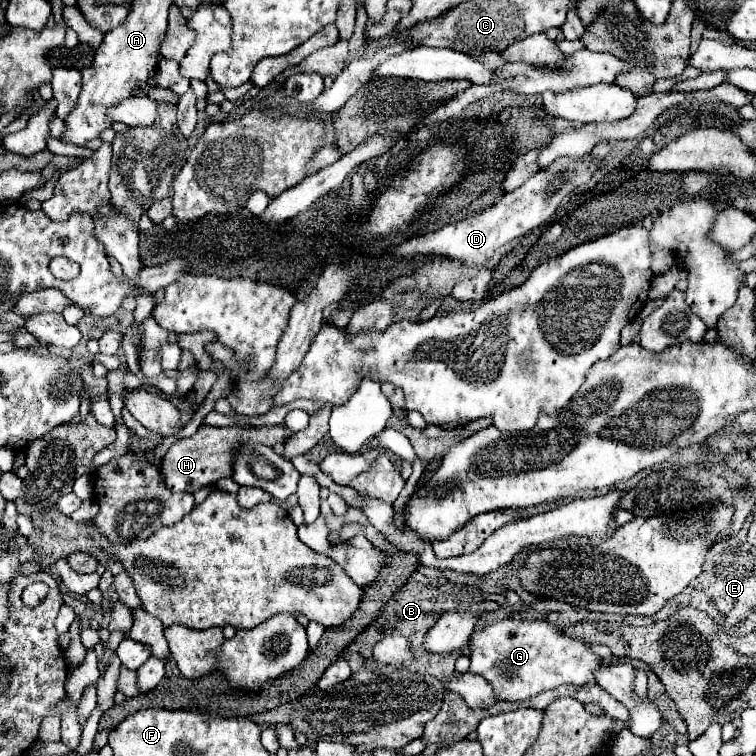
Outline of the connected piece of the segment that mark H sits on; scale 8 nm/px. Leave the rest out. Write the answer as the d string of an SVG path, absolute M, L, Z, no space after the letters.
M201 425L199 431L189 439L175 441L167 453L161 457L161 475L169 489L193 493L199 487L211 487L223 477L231 477L231 459L233 449L239 441L275 445L277 441L285 441L291 431L285 425L275 427L257 427L257 429L241 429L241 427L211 427Z

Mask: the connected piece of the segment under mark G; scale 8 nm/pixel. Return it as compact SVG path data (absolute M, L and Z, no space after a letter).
M507 617L485 625L473 633L469 653L469 671L485 677L499 701L523 701L563 683L579 687L595 685L595 671L603 665L591 643L565 635L547 619Z

